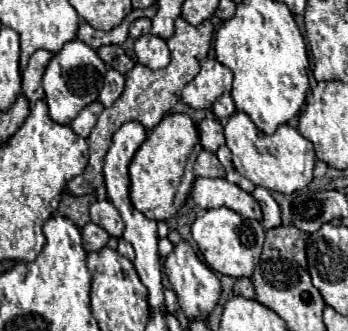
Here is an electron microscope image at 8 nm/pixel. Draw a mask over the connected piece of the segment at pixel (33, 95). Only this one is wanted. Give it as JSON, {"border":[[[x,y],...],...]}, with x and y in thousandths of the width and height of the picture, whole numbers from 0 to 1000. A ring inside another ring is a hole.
{"border":[[[103,154],[86,184],[80,202],[63,221],[63,281],[69,293],[86,305],[86,317],[98,317],[103,305],[115,305],[126,293],[126,269],[121,269],[121,227],[132,215],[138,184],[149,178],[144,154]]]}

